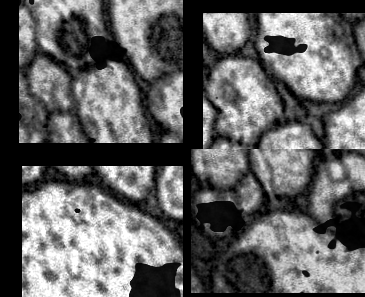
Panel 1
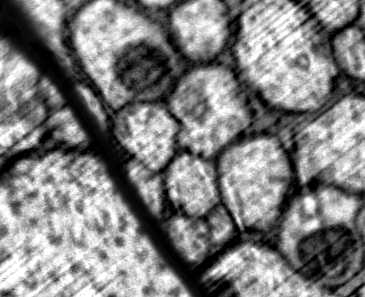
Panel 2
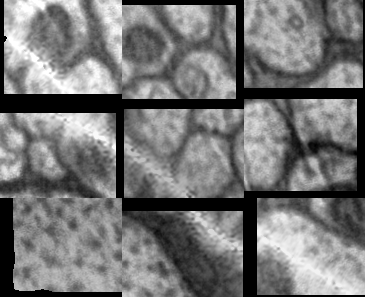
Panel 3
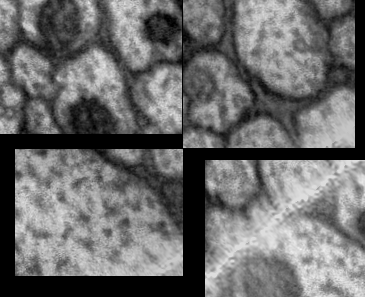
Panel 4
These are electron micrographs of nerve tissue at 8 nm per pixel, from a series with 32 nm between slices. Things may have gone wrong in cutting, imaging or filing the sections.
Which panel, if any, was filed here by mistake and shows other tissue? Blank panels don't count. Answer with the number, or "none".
none

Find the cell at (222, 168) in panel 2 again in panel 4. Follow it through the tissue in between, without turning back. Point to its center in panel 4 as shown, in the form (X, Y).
(294, 168)

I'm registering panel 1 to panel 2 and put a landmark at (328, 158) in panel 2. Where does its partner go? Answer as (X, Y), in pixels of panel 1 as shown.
(357, 146)

